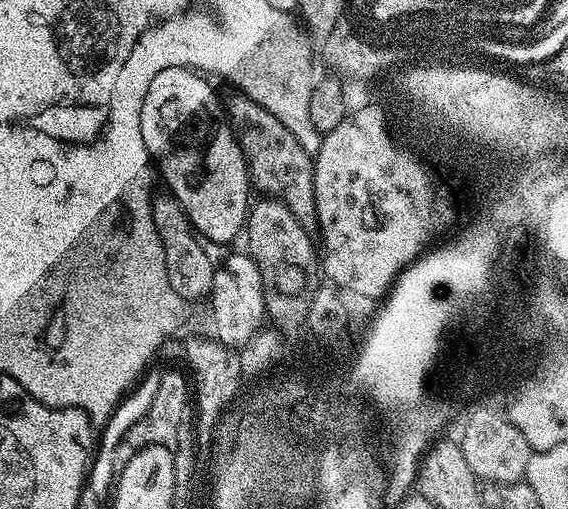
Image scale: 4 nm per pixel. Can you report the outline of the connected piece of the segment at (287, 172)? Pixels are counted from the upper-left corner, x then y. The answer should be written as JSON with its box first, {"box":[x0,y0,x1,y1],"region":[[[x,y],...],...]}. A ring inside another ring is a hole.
{"box":[224,93,319,233],"region":[[[233,93],[225,96],[224,110],[234,136],[246,158],[246,168],[250,171],[250,181],[262,190],[263,196],[279,199],[300,221],[304,230],[314,233],[319,230],[314,192],[314,161],[311,152],[306,151],[292,137],[292,133],[268,109],[256,105],[244,94]]]}

